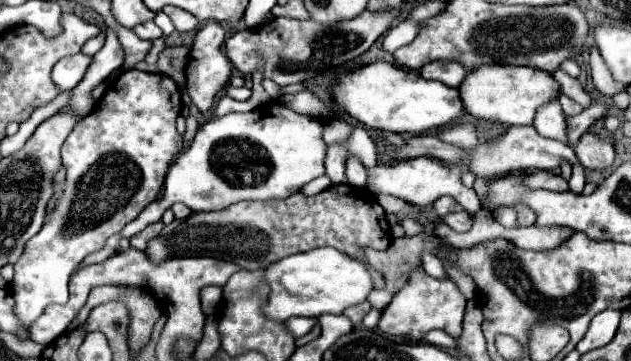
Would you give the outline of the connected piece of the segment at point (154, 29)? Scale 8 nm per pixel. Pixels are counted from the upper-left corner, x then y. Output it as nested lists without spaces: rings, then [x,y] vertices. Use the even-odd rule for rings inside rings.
[[[147,21],[147,23],[137,25],[133,31],[135,31],[141,39],[149,39],[149,41],[153,41],[153,39],[157,39],[157,37],[163,37],[163,31],[161,31],[153,21]]]

